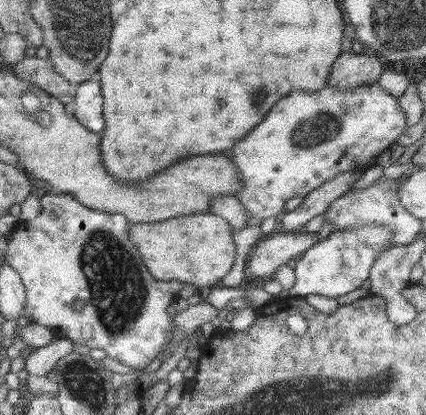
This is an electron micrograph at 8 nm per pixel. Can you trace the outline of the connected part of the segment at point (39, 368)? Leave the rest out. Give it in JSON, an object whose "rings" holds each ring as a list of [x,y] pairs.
{"rings":[[[64,337],[53,340],[48,346],[36,349],[27,356],[24,370],[29,373],[29,376],[46,377],[52,373],[57,360],[74,352],[75,346],[75,343]]]}

